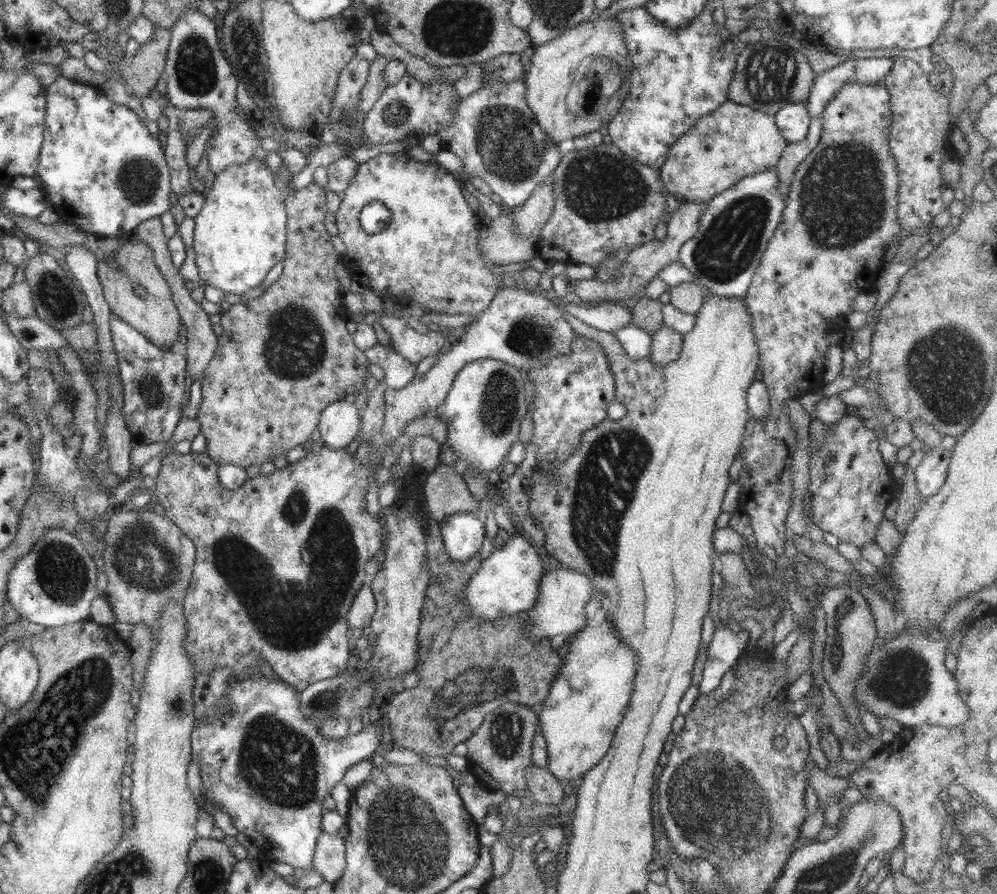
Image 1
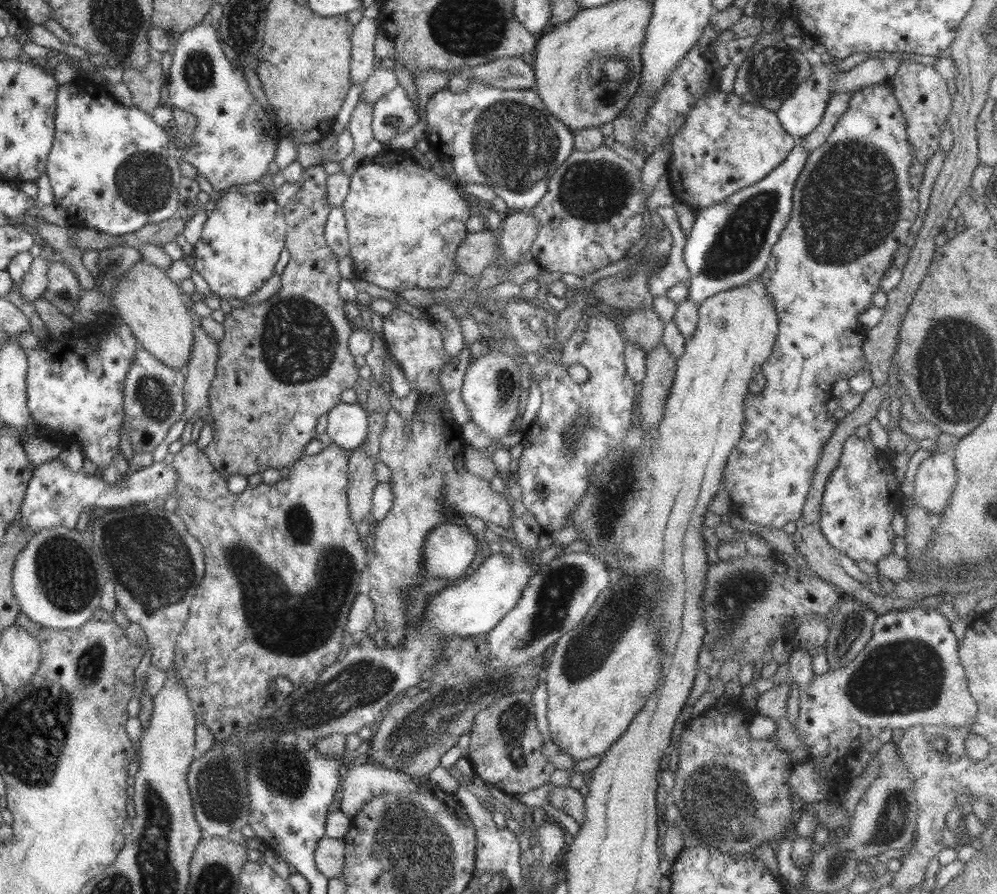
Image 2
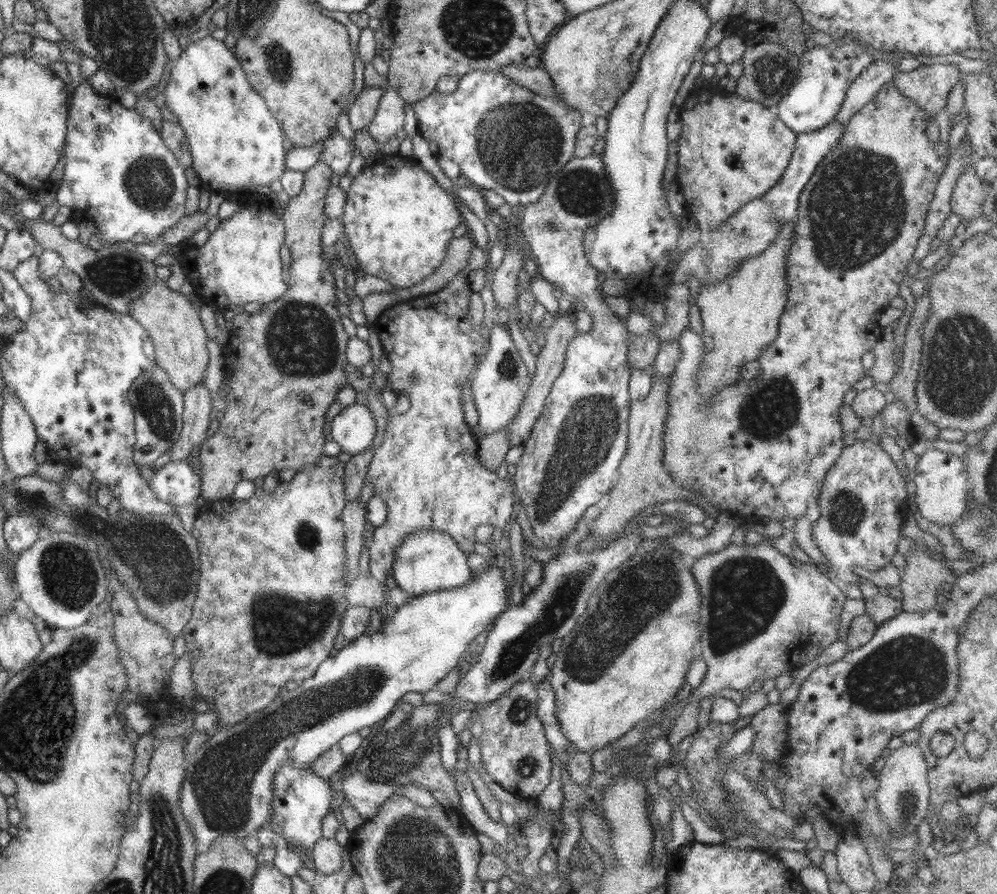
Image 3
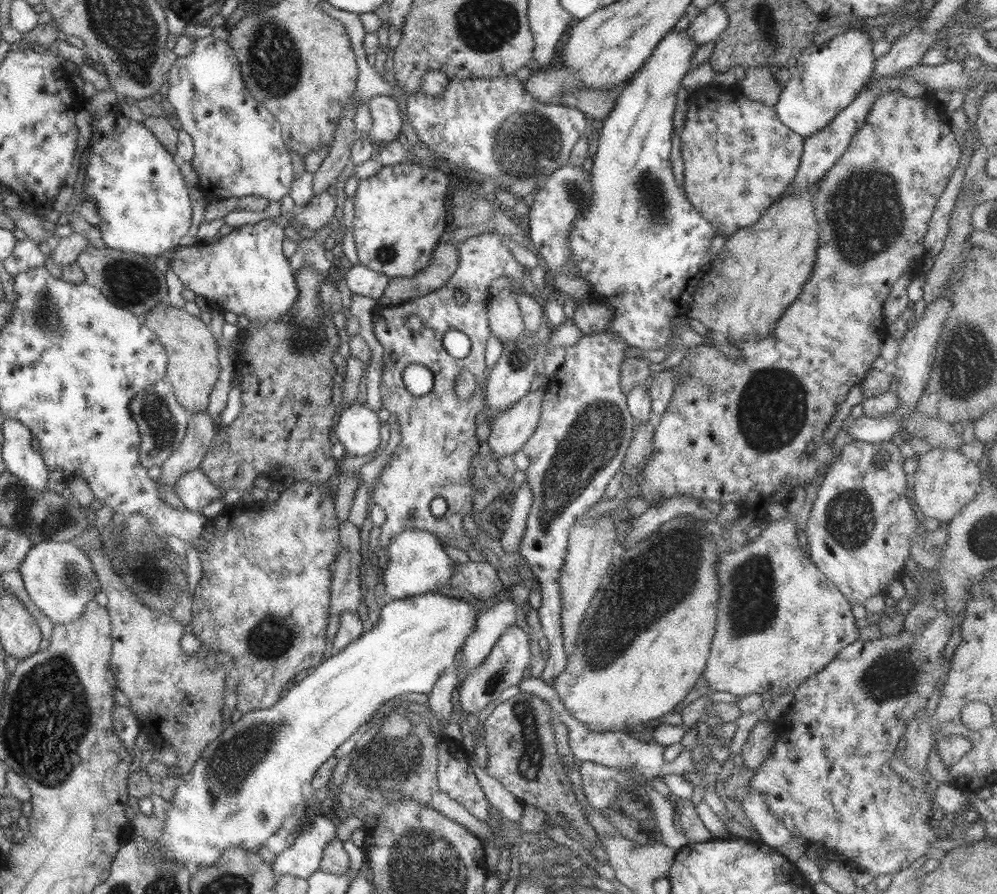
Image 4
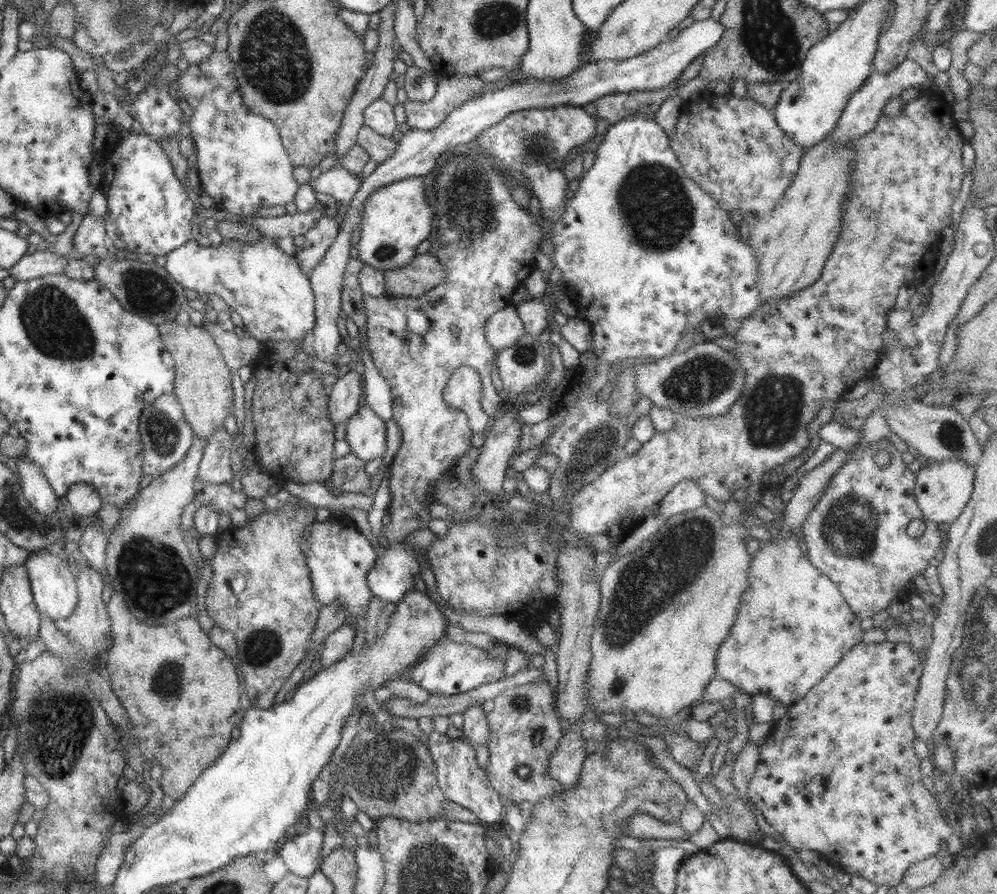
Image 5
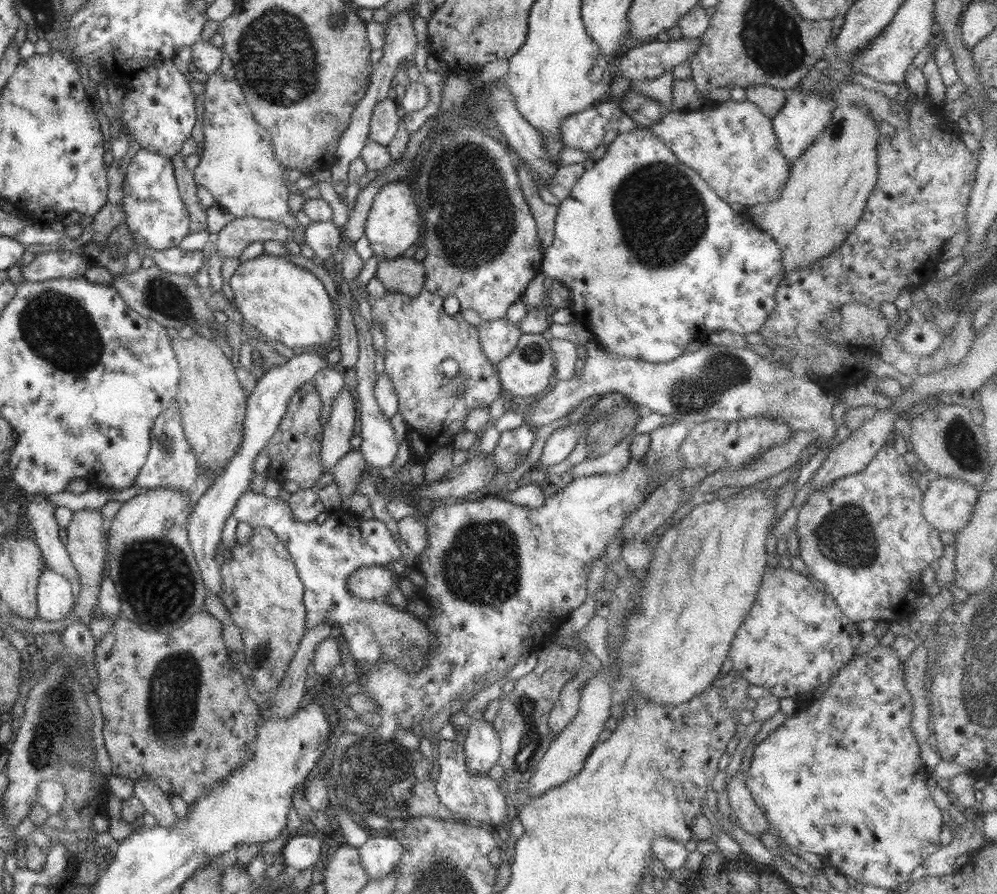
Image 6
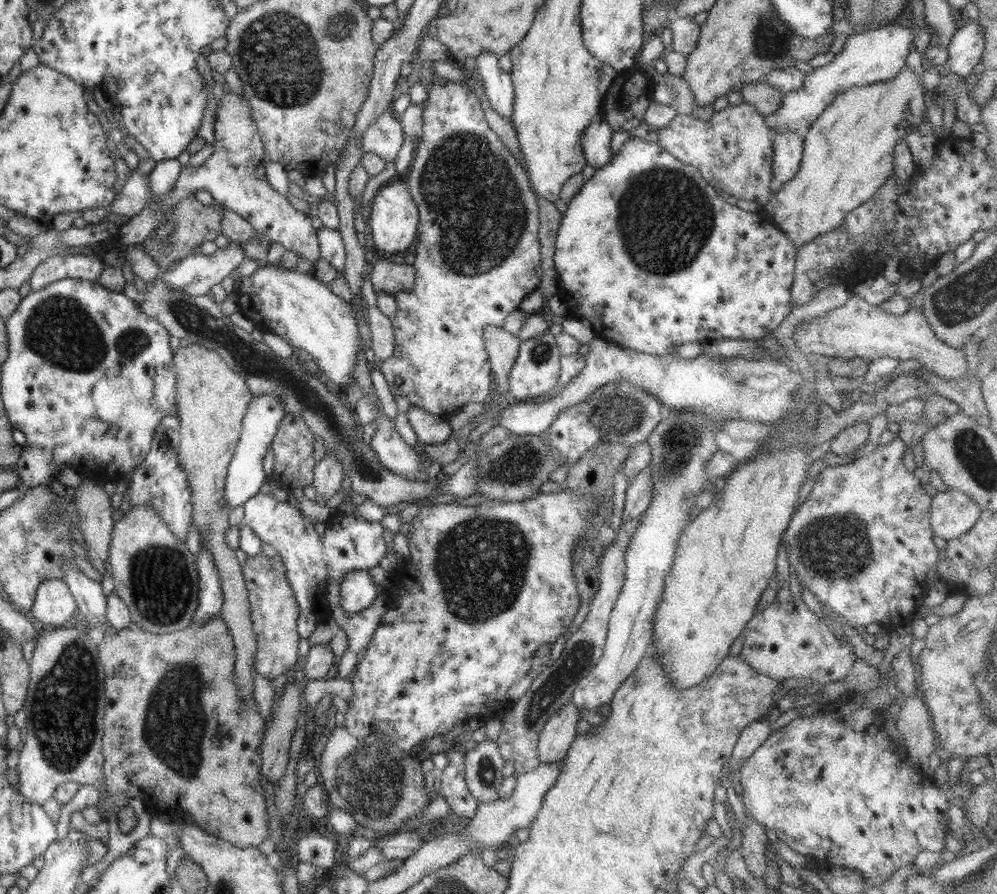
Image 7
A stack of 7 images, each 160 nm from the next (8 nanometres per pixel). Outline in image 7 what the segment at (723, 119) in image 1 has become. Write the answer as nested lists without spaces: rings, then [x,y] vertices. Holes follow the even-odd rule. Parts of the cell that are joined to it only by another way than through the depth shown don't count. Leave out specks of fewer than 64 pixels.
[[[748,103],[714,111],[709,120],[677,114],[668,126],[657,130],[657,143],[684,164],[693,166],[717,192],[763,206],[772,198],[774,156],[772,132],[764,119]]]

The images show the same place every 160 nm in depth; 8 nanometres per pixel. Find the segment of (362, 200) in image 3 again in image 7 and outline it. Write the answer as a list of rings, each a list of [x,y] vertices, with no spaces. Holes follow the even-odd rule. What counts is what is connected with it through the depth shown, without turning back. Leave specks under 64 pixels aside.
[[[390,182],[379,188],[378,194],[372,202],[372,211],[368,224],[377,249],[385,251],[387,254],[402,253],[406,250],[418,234],[419,212],[408,192],[407,186],[400,182]]]

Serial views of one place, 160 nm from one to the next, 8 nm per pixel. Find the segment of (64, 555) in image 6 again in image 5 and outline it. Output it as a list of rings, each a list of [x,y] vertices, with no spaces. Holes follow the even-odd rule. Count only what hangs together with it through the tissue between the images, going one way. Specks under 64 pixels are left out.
[[[16,457],[11,466],[21,479],[24,498],[33,509],[43,517],[54,515],[58,504],[57,494],[50,486],[48,479],[40,474],[40,468],[28,458]]]

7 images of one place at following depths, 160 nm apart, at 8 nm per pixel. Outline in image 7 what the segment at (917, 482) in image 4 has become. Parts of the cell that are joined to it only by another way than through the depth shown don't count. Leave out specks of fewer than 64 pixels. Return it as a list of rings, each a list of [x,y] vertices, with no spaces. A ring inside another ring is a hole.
[[[949,487],[932,497],[930,522],[936,537],[949,542],[966,534],[976,524],[981,508],[962,491]]]

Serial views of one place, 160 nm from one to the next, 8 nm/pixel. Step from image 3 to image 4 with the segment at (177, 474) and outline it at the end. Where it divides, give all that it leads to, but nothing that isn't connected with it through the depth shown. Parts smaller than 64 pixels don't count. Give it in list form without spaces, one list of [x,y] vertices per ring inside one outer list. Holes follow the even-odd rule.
[[[201,469],[188,472],[175,484],[175,493],[184,503],[185,508],[191,511],[200,511],[212,500],[221,498],[221,490],[212,484]]]

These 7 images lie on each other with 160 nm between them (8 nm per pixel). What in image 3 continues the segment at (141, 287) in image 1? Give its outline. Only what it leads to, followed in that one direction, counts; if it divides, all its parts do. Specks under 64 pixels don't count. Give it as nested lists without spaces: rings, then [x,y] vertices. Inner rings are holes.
[[[157,279],[151,289],[131,302],[128,312],[149,332],[154,343],[156,365],[166,372],[170,382],[182,394],[203,382],[209,362],[206,349],[208,337],[202,327],[199,312],[192,307],[193,299],[170,289],[165,282]]]

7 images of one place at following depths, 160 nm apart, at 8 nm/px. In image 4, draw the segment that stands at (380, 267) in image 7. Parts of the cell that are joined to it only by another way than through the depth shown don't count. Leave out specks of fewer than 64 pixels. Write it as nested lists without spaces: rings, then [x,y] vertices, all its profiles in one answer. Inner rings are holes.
[[[450,242],[438,243],[428,268],[414,273],[414,276],[390,277],[377,304],[398,305],[442,288],[450,280],[458,265],[459,250]]]

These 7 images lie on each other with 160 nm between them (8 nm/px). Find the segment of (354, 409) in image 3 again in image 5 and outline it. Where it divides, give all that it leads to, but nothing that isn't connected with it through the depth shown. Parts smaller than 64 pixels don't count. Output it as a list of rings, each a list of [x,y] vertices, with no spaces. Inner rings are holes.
[[[367,405],[362,406],[348,420],[345,440],[353,454],[366,463],[382,458],[387,448],[386,424]]]

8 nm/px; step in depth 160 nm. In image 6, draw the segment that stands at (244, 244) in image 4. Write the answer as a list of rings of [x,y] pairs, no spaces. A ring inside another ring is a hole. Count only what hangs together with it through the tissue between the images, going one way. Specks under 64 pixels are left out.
[[[134,242],[132,248],[136,248],[141,257],[152,256],[160,270],[178,276],[195,278],[205,262],[201,251],[185,251],[179,246],[166,250],[152,250],[151,248],[143,248]],[[263,254],[241,261],[231,276],[230,286],[234,292],[234,306],[244,321],[254,326],[262,336],[278,340],[292,349],[300,346],[330,349],[329,343],[337,328],[332,300],[322,281],[308,269],[287,261],[286,256]]]

